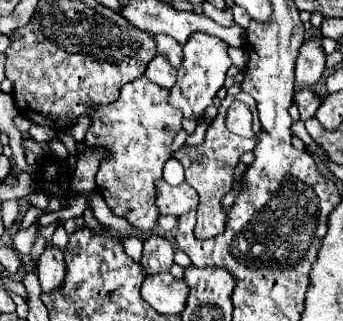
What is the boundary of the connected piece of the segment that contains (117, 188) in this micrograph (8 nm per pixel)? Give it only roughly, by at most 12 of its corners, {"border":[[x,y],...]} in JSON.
{"border":[[140,76],[96,110],[88,148],[114,216],[152,232],[154,182],[182,130],[168,90]]}

